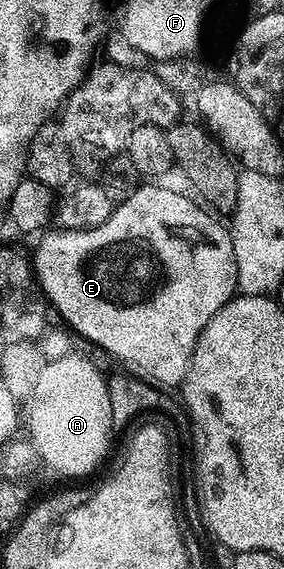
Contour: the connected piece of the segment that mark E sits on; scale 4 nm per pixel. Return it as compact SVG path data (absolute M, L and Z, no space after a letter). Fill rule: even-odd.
M141 185L129 199L119 200L112 216L97 228L45 230L39 236L36 255L34 251L31 256L35 282L64 323L81 338L124 363L129 376L164 389L183 384L202 329L238 291L229 228L192 199L168 187Z

